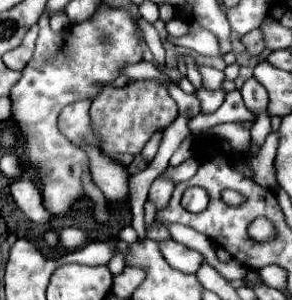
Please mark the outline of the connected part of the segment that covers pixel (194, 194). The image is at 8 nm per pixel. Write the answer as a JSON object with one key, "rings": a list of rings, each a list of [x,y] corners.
{"rings":[[[191,186],[191,188],[187,188],[187,190],[183,192],[181,204],[183,204],[183,208],[187,208],[189,212],[203,212],[205,206],[209,204],[209,196],[205,194],[203,188]]]}

